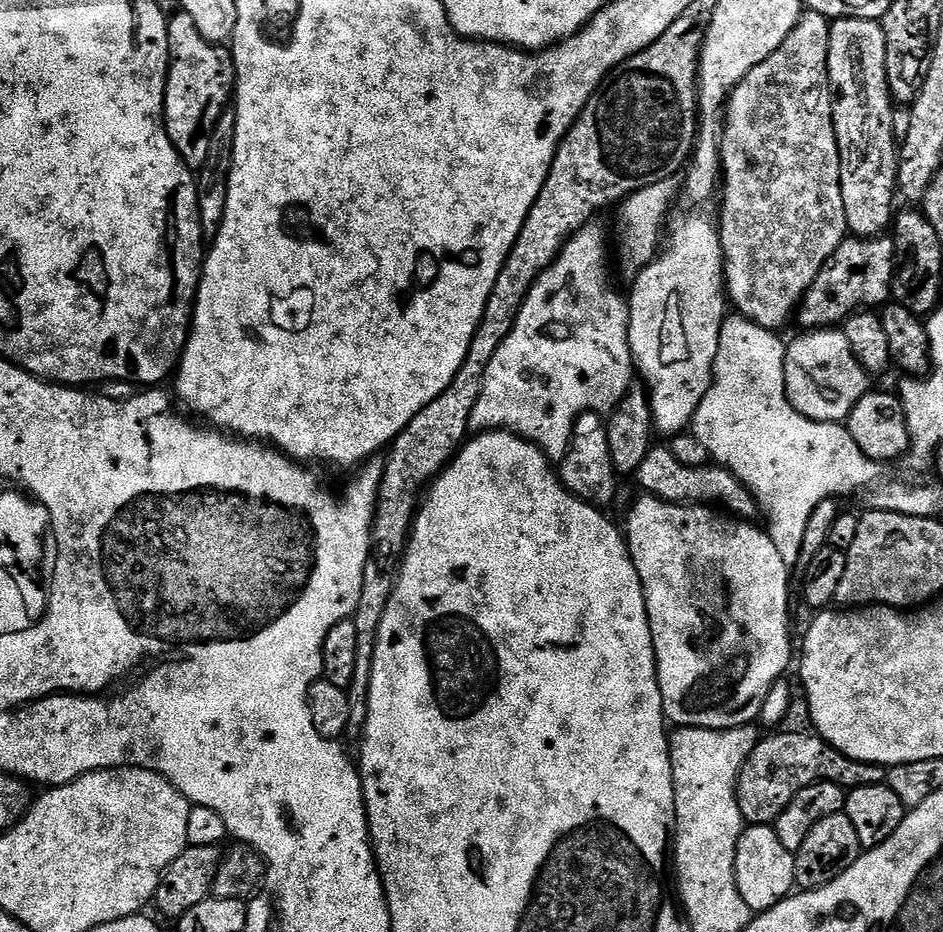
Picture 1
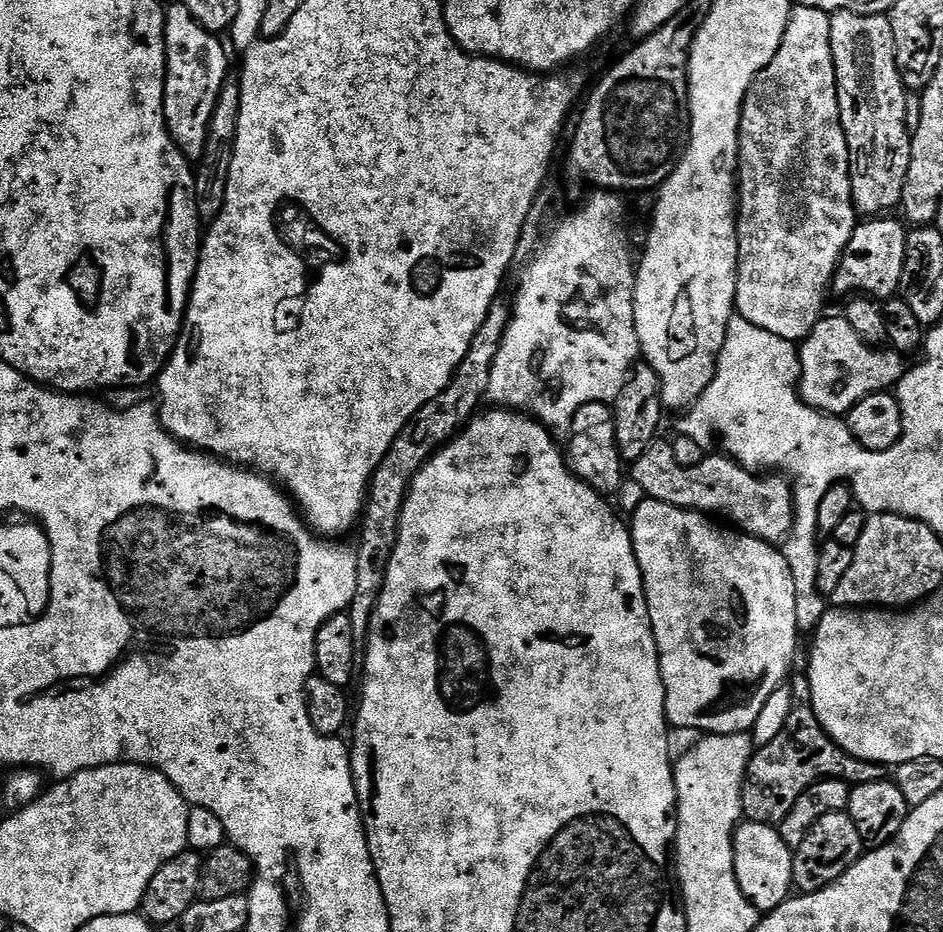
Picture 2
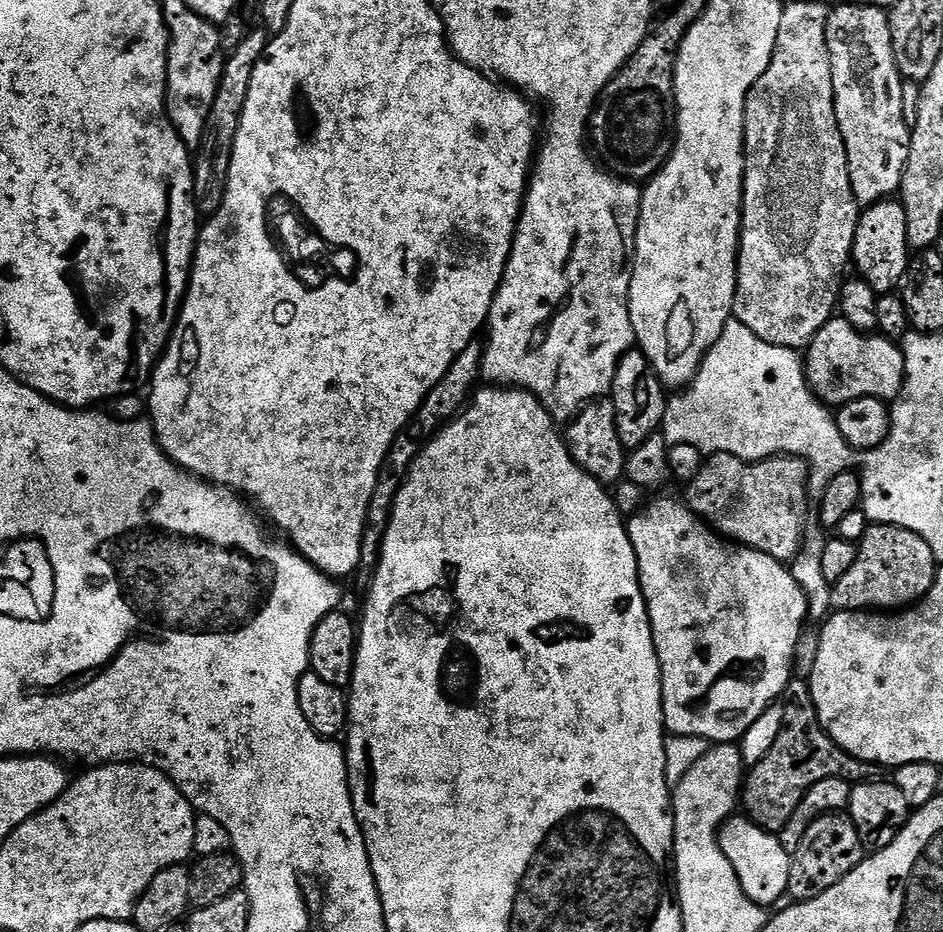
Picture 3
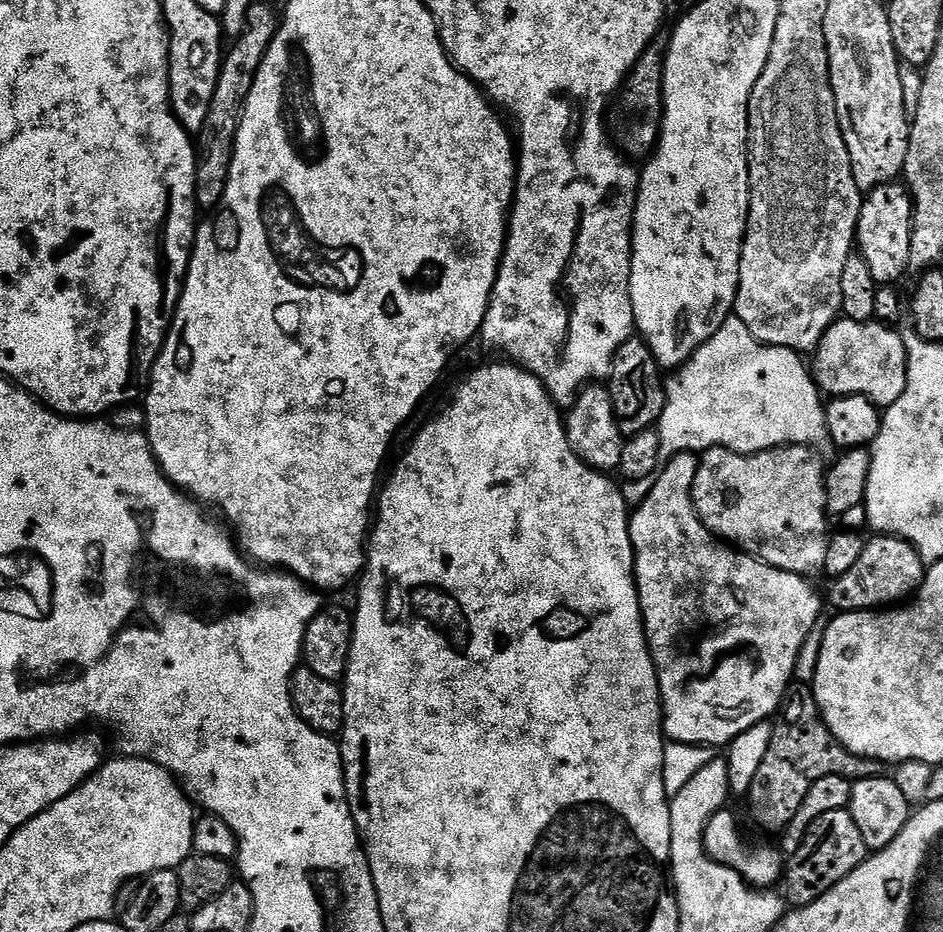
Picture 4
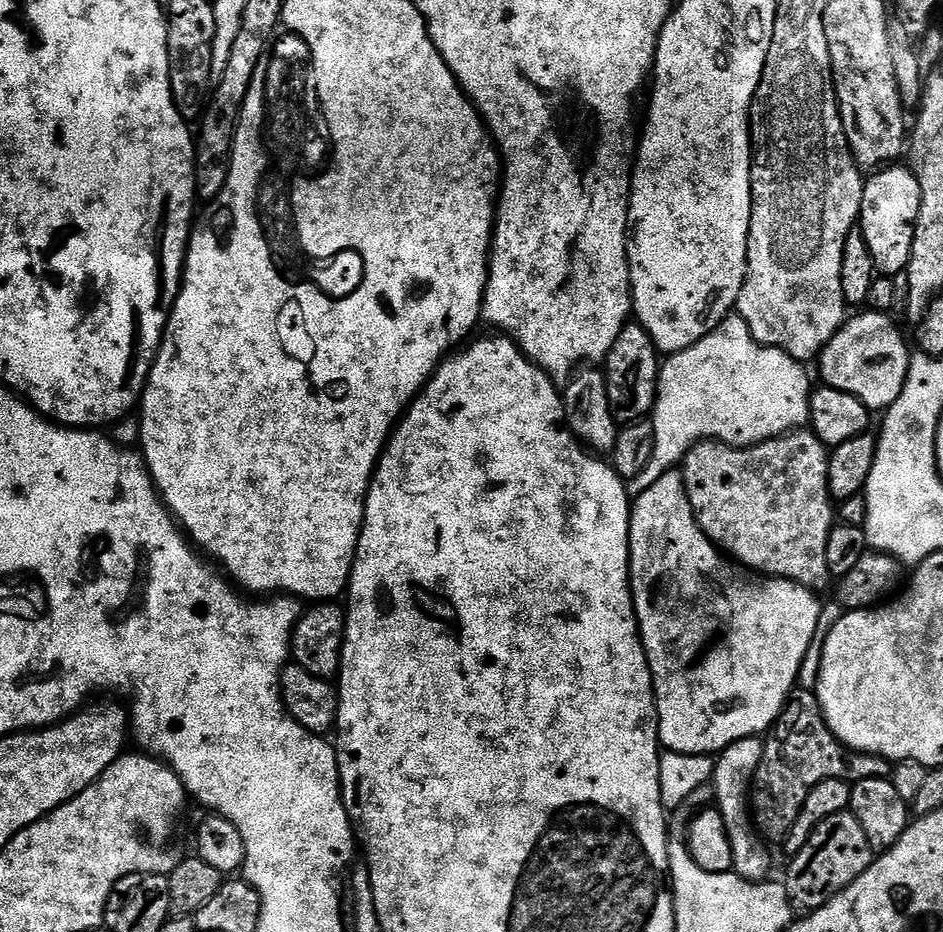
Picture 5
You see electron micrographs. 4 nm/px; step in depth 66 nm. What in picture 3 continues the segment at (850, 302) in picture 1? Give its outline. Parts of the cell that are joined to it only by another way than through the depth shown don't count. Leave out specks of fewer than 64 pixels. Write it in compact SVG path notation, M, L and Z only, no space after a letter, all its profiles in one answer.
M889 198L879 200L876 204L867 205L860 213L860 221L854 234L852 243L851 263L856 264L856 268L861 277L868 281L868 285L876 291L877 294L892 294L901 287L904 275L908 269L910 259L910 249L908 246L908 235L906 234L906 210L899 199Z

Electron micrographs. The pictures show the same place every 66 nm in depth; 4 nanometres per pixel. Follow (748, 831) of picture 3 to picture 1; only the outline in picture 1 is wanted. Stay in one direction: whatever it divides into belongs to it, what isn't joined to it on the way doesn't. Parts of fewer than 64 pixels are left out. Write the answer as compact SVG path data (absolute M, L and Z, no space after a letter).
M754 824L745 827L740 835L734 870L738 894L742 894L742 902L754 914L759 914L778 906L778 902L788 899L796 888L794 874L795 855L782 842L778 842L775 827L767 824Z

